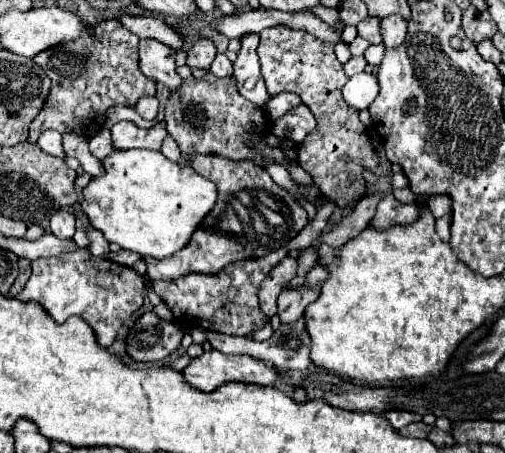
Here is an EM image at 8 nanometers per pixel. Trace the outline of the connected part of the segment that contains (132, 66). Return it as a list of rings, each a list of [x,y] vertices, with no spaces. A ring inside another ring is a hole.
[[[109,19],[93,25],[91,37],[77,37],[37,53],[33,61],[51,79],[51,91],[29,127],[29,141],[37,143],[37,137],[45,129],[91,137],[103,127],[103,113],[109,107],[119,103],[133,107],[141,97],[153,97],[155,81],[141,73],[137,51],[139,39],[133,33],[127,33],[115,19]]]

